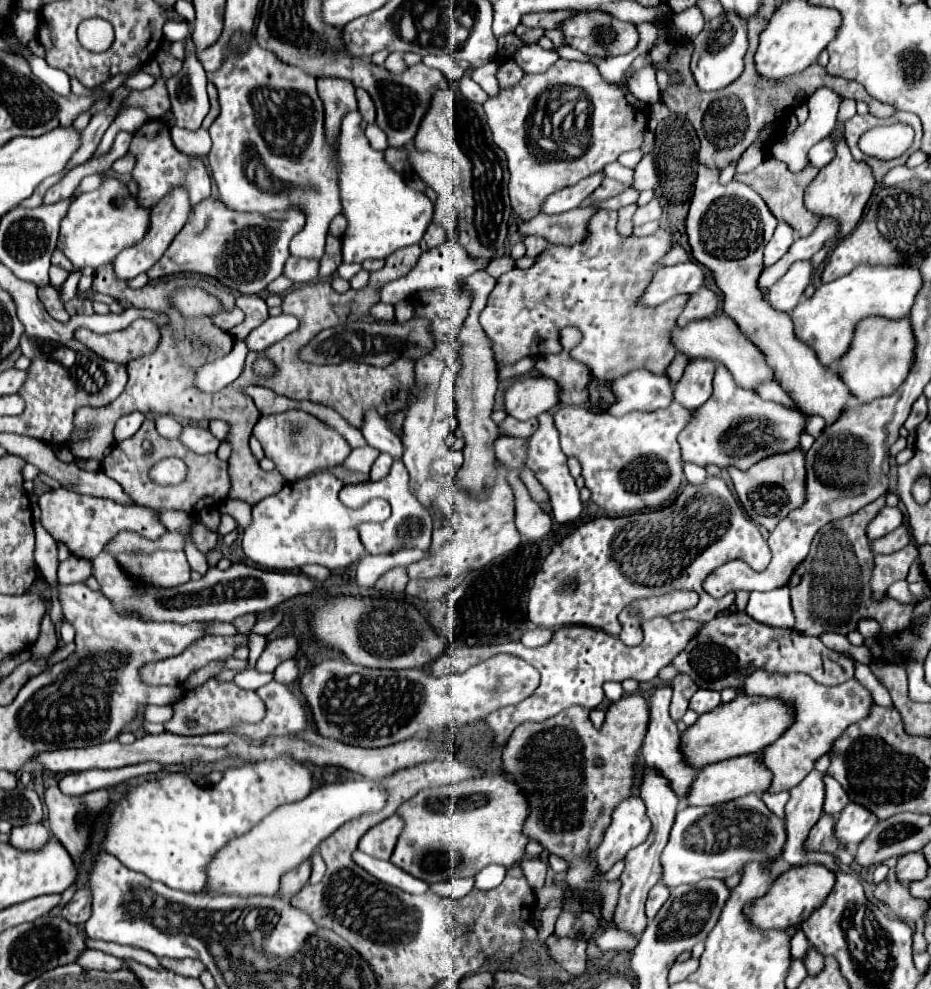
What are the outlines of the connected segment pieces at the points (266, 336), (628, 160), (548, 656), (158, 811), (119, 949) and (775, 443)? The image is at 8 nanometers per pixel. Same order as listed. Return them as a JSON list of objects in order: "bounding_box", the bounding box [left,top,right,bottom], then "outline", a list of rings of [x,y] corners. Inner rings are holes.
[{"bounding_box":[248,313,300,351],"outline":[[[280,313],[278,317],[268,317],[262,325],[258,325],[250,335],[248,335],[248,349],[250,351],[264,351],[272,343],[284,339],[288,333],[296,331],[300,321],[294,315]]]},{"bounding_box":[618,151,642,169],"outline":[[[630,151],[630,153],[622,153],[620,157],[618,157],[618,161],[624,165],[624,167],[630,167],[630,169],[634,169],[636,165],[638,165],[638,161],[642,159],[642,151]]]},{"bounding_box":[432,617,704,745],"outline":[[[654,617],[642,622],[643,641],[636,647],[624,645],[618,637],[612,637],[608,633],[586,629],[586,627],[560,627],[554,631],[554,637],[550,643],[542,647],[526,647],[522,643],[504,643],[504,645],[488,645],[488,647],[452,647],[448,649],[440,659],[432,663],[432,675],[452,675],[470,669],[472,665],[498,655],[498,653],[510,653],[510,655],[522,655],[524,661],[538,667],[542,681],[540,687],[518,705],[510,705],[504,709],[498,709],[486,717],[486,723],[494,731],[494,741],[498,745],[504,745],[510,737],[510,733],[524,721],[546,721],[560,711],[568,709],[570,705],[584,705],[588,709],[594,709],[604,699],[602,683],[604,681],[624,681],[624,679],[636,679],[636,681],[652,681],[662,667],[666,667],[680,651],[686,649],[688,641],[700,633],[700,625],[704,621],[694,619],[682,619],[678,623],[668,621],[666,617]]]},{"bounding_box":[104,757,312,893],"outline":[[[274,757],[260,761],[244,761],[240,767],[230,767],[224,771],[218,785],[196,785],[190,777],[180,773],[166,775],[158,781],[146,781],[132,789],[126,799],[116,805],[114,815],[110,817],[108,835],[104,839],[104,849],[118,857],[128,869],[144,873],[152,881],[162,881],[164,885],[180,891],[204,893],[206,887],[206,867],[212,857],[232,839],[242,837],[254,825],[258,825],[274,807],[304,799],[312,791],[312,771],[296,761],[294,757]]]},{"bounding_box":[96,941,160,969],"outline":[[[98,941],[96,949],[102,949],[104,953],[110,953],[110,955],[116,955],[116,957],[122,957],[122,959],[134,959],[138,963],[146,963],[148,967],[160,969],[160,963],[158,963],[158,959],[152,953],[136,949],[136,947],[124,947],[124,945],[108,943],[108,941]]]},{"bounding_box":[678,365,804,469],"outline":[[[718,365],[714,375],[712,397],[704,403],[704,407],[696,409],[696,417],[692,417],[692,421],[680,431],[678,443],[682,447],[682,461],[690,461],[702,467],[714,463],[718,467],[734,465],[738,469],[748,469],[766,455],[796,449],[800,443],[802,429],[804,429],[804,417],[800,413],[786,409],[780,403],[764,401],[756,391],[738,387],[732,381],[728,369],[724,369],[724,365]],[[754,419],[760,419],[758,429],[736,427],[744,421],[754,421]]]}]

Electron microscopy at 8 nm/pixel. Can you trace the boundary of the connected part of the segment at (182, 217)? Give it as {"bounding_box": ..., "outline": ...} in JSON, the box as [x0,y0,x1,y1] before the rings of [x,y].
{"bounding_box":[114,185,190,279],"outline":[[[184,185],[174,187],[166,197],[162,197],[154,207],[152,207],[152,221],[150,221],[150,231],[144,237],[144,241],[140,241],[138,245],[124,249],[116,259],[114,259],[114,275],[116,279],[134,279],[140,273],[146,273],[168,249],[168,245],[174,241],[176,233],[180,233],[180,229],[186,225],[188,221],[188,213],[190,213],[190,197]]]}

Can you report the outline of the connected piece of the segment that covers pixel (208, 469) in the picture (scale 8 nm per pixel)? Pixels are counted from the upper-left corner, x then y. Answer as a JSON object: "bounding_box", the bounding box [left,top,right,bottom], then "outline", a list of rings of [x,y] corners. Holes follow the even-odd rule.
{"bounding_box":[102,419,232,513],"outline":[[[146,419],[144,425],[138,429],[136,435],[120,441],[114,445],[112,453],[104,459],[104,465],[102,465],[102,471],[112,477],[114,481],[118,481],[122,485],[122,489],[134,499],[138,501],[140,505],[144,507],[150,507],[150,509],[184,509],[188,513],[198,513],[200,509],[204,507],[210,507],[210,505],[218,505],[222,501],[228,499],[228,491],[232,487],[232,479],[228,479],[228,463],[226,461],[220,461],[216,457],[216,453],[208,453],[208,455],[196,455],[192,451],[188,451],[180,441],[176,439],[164,439],[156,433],[154,429],[154,421],[152,419]],[[148,439],[152,443],[152,449],[150,451],[144,451],[142,449],[142,441]],[[164,457],[180,457],[186,465],[188,465],[188,477],[184,483],[176,485],[176,487],[160,487],[160,485],[154,485],[150,479],[148,479],[148,469],[164,459]]]}

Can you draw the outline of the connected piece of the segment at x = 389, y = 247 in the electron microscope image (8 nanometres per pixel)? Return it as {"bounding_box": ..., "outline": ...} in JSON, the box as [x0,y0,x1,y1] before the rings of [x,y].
{"bounding_box":[340,111,434,263],"outline":[[[352,111],[344,115],[340,127],[340,197],[342,213],[348,219],[348,227],[342,235],[342,263],[386,259],[396,249],[414,245],[420,241],[434,215],[432,201],[424,193],[408,187],[404,177],[386,163],[384,153],[370,147],[368,139],[358,127],[360,121],[360,113]]]}

